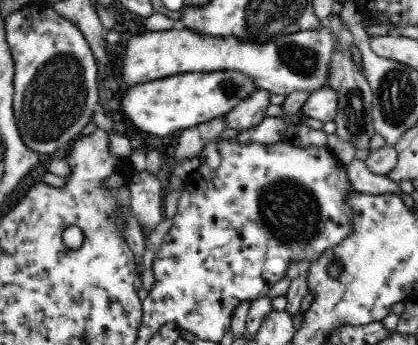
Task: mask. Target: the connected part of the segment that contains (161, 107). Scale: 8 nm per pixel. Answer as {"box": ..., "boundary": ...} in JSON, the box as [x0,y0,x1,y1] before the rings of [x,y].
{"box":[122,69,259,137],"boundary":[[[235,69],[194,71],[129,87],[122,98],[122,109],[136,127],[164,137],[225,116],[234,106],[258,91],[259,87],[251,77]]]}

